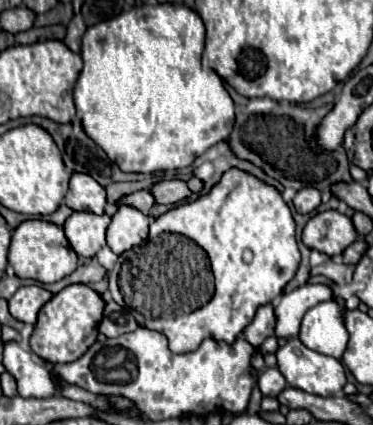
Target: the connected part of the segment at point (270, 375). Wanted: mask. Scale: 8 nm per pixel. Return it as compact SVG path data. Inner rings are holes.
M267 367L259 377L259 389L263 397L277 397L285 387L287 387L287 381L277 367Z

